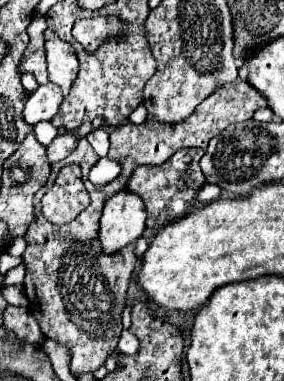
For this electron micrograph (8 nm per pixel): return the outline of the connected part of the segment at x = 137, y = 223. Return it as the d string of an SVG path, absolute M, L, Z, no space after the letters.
M122 190L106 202L98 230L104 254L116 254L124 246L136 242L144 230L146 210L136 194Z

